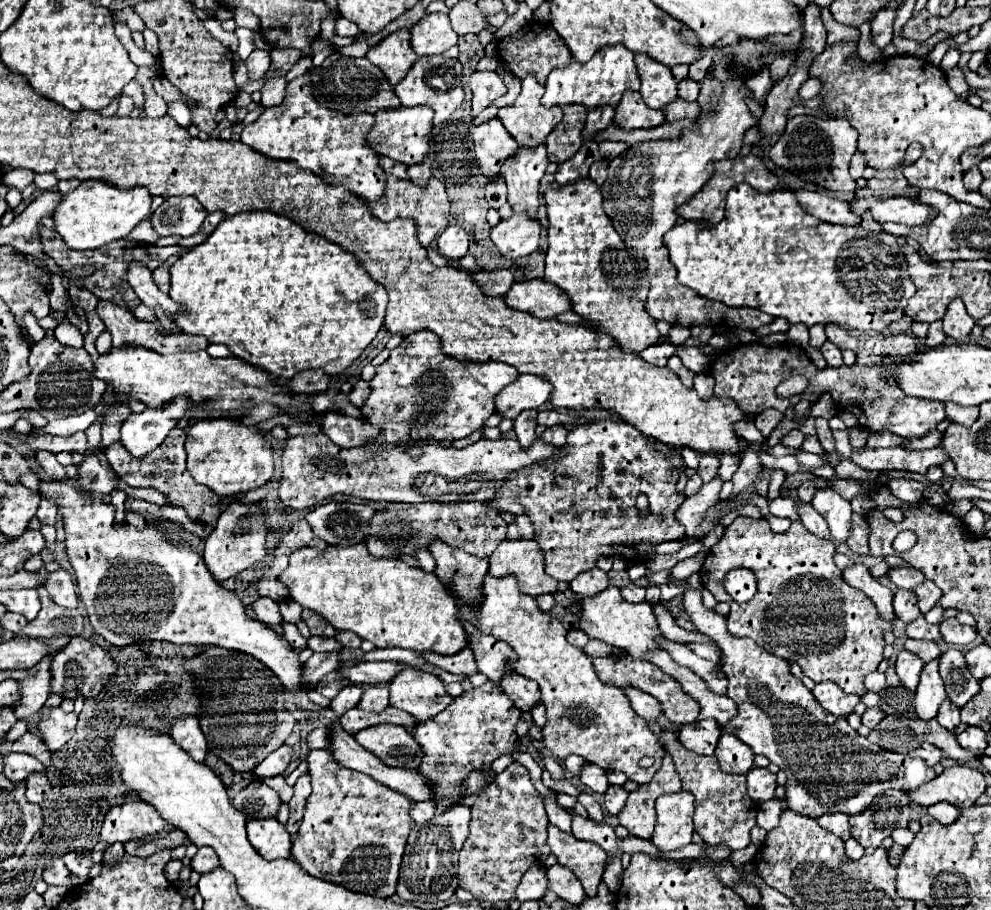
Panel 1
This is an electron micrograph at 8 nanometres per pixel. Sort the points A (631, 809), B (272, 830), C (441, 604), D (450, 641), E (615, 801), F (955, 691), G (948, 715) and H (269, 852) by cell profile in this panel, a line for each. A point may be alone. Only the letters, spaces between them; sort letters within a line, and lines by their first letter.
A
B H
C D
E
F
G

